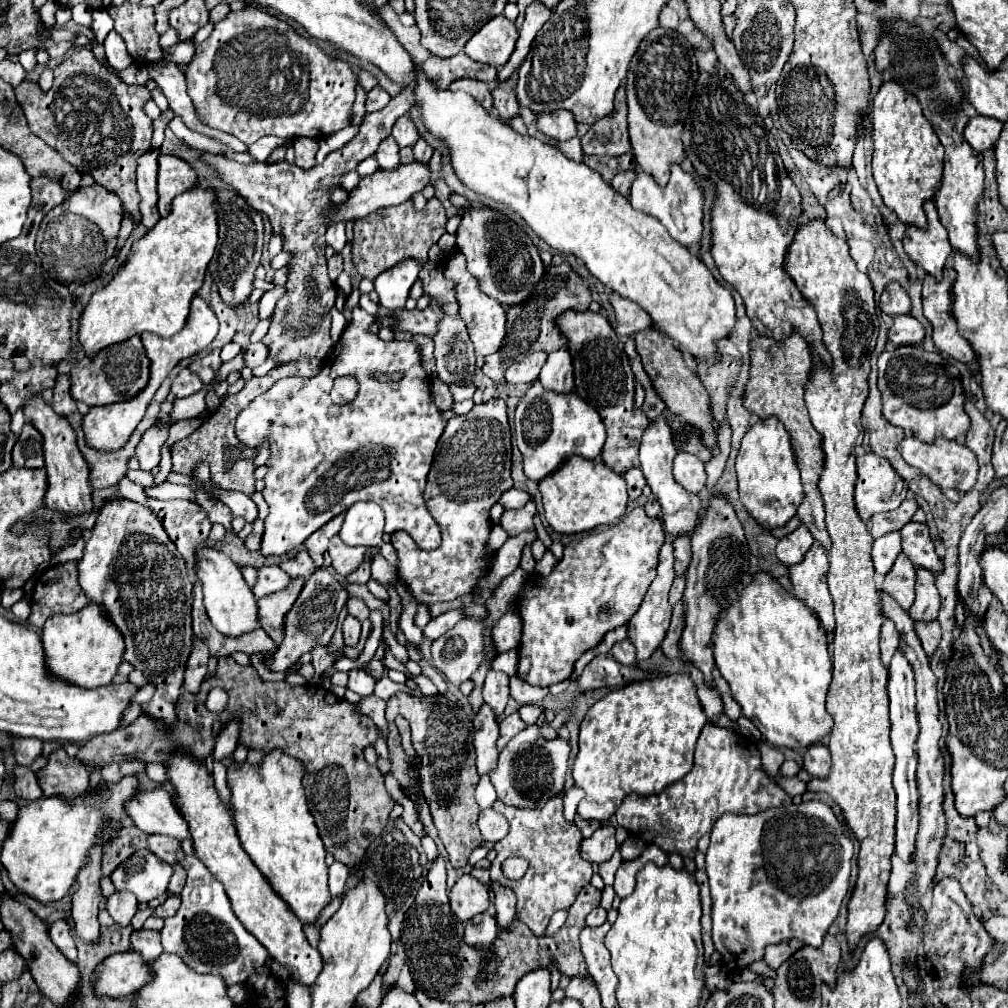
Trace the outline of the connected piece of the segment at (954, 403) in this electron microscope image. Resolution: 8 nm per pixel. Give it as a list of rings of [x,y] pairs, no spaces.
[[[911,315],[893,317],[889,329],[889,341],[897,347],[895,351],[883,351],[879,357],[879,391],[883,397],[883,417],[901,427],[907,433],[915,433],[923,441],[935,437],[957,439],[969,429],[969,417],[963,411],[965,393],[961,385],[959,369],[941,353],[927,353],[915,343],[923,341],[923,325]]]

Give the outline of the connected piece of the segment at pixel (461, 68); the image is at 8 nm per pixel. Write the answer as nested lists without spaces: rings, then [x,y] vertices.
[[[459,53],[451,59],[441,59],[441,57],[429,57],[425,63],[421,63],[423,73],[437,83],[439,89],[447,89],[451,81],[455,79],[479,79],[485,83],[495,83],[497,81],[497,69],[491,65],[483,65],[477,61],[471,61],[465,53]]]

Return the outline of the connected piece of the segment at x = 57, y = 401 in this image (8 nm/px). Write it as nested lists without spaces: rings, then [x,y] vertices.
[[[59,375],[55,389],[53,389],[53,401],[51,401],[51,405],[57,413],[71,415],[71,413],[77,411],[77,405],[75,405],[75,399],[71,397],[71,393],[69,393],[69,387],[71,387],[69,375]]]

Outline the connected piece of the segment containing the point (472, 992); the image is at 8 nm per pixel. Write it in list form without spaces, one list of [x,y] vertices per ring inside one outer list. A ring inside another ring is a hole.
[[[439,855],[431,863],[425,883],[421,885],[421,889],[415,897],[415,903],[405,913],[405,921],[403,921],[403,929],[401,929],[401,945],[407,955],[407,965],[411,969],[415,987],[421,993],[425,993],[427,997],[447,1001],[451,1005],[459,1003],[459,1001],[477,1005],[477,1003],[491,1003],[501,997],[511,997],[513,989],[515,989],[515,981],[519,981],[519,977],[523,977],[523,973],[529,973],[531,969],[555,965],[561,975],[585,977],[585,979],[591,977],[587,973],[587,965],[585,965],[585,959],[583,959],[583,953],[579,947],[579,933],[585,927],[585,917],[601,901],[599,889],[585,885],[577,893],[577,899],[569,909],[569,917],[567,917],[565,925],[555,935],[535,937],[527,929],[527,925],[523,925],[521,921],[513,921],[509,927],[499,927],[499,933],[493,941],[495,945],[491,945],[491,949],[485,951],[485,949],[475,949],[463,941],[463,925],[449,907],[445,879],[447,879],[445,877],[445,859]],[[489,959],[497,961],[497,971],[479,983],[483,965]]]

